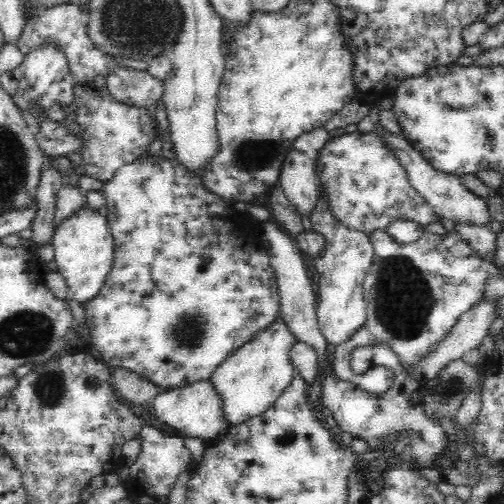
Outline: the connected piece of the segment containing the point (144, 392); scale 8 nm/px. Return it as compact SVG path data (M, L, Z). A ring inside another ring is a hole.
M118 367L111 372L111 386L118 398L136 405L152 400L160 392L156 386L135 372Z

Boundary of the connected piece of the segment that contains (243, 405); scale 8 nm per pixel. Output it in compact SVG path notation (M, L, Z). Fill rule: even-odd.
M278 320L268 330L258 332L249 344L230 355L212 373L209 386L219 400L219 411L225 422L236 426L266 412L281 392L288 388L295 377L288 359L288 350L292 344L296 344L296 339L289 334L285 324Z

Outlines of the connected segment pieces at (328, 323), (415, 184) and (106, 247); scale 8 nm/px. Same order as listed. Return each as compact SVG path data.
M321 198L318 202L318 207L310 218L311 231L320 234L327 244L324 253L314 260L316 273L320 275L317 284L317 321L326 343L338 348L348 343L352 334L364 324L367 306L363 297L363 282L375 256L375 248L370 237L336 223L328 205Z
M376 123L373 132L381 140L383 147L395 155L404 170L409 185L428 203L437 215L452 220L454 225L470 225L470 227L486 228L492 224L492 214L488 210L488 202L468 190L458 176L436 170L424 157L412 148L402 135L392 134L380 123Z
M85 207L56 226L53 233L54 260L58 272L66 282L67 298L76 302L88 302L102 288L114 257L114 239L108 231L106 218L96 210Z

